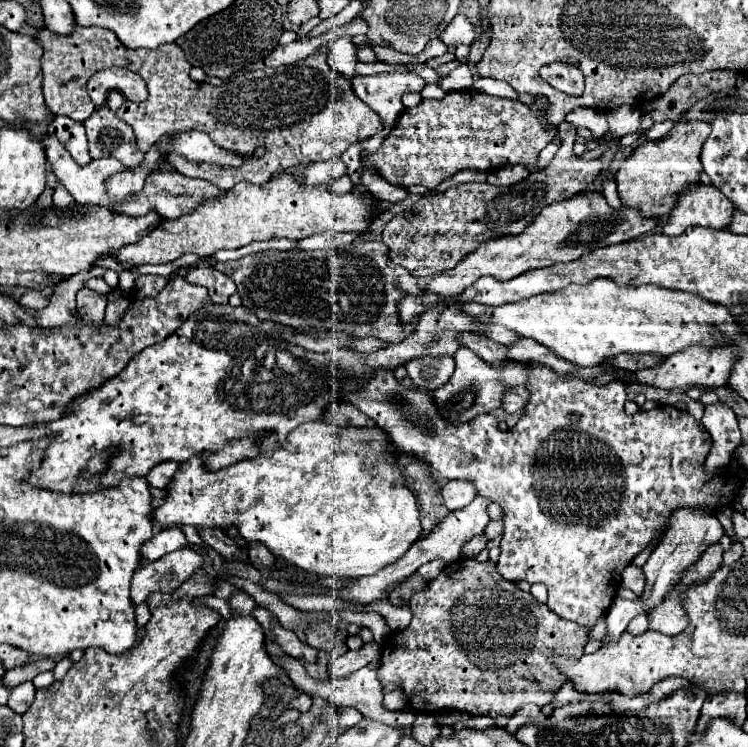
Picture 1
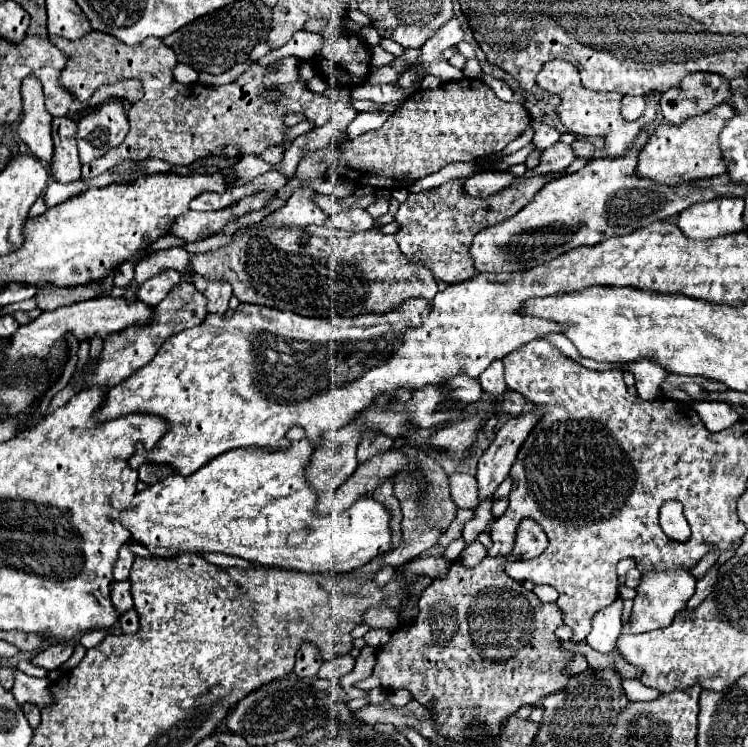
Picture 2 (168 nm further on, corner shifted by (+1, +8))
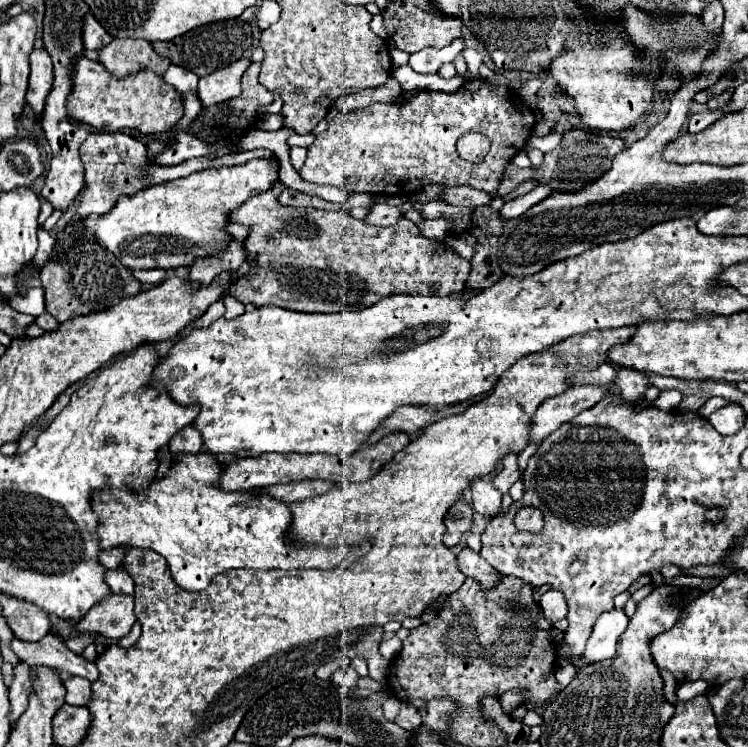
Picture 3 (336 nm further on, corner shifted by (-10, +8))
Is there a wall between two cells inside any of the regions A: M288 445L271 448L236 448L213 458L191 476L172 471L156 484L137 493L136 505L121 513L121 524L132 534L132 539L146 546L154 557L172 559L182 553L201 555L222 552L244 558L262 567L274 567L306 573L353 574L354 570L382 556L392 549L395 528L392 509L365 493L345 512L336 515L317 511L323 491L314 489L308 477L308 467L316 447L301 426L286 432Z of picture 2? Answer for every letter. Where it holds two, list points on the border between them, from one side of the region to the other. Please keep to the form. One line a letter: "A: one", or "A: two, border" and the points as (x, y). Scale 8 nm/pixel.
A: one

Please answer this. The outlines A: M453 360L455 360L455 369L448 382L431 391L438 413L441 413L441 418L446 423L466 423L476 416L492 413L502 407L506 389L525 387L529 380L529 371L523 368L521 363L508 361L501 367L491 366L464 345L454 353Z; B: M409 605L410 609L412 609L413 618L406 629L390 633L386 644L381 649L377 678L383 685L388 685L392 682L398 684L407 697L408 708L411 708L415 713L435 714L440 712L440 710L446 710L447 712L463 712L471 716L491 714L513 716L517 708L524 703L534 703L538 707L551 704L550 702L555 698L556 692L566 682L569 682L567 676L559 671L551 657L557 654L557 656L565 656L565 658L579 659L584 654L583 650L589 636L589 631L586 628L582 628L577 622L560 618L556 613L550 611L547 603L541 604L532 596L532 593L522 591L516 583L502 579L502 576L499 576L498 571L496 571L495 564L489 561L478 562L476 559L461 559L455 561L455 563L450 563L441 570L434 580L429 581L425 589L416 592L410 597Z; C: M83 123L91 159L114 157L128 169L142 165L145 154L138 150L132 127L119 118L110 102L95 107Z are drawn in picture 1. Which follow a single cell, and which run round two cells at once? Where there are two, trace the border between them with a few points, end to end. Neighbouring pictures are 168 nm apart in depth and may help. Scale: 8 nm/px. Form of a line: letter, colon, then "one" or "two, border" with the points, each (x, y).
A: one
B: one
C: one

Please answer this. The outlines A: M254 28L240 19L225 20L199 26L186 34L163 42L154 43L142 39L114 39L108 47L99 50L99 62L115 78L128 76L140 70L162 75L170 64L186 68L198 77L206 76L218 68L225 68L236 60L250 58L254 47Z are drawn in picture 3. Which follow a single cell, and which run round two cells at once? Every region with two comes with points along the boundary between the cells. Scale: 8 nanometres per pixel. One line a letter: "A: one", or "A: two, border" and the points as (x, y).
A: two, border (151, 43), (152, 49), (160, 56), (165, 57), (170, 63)

